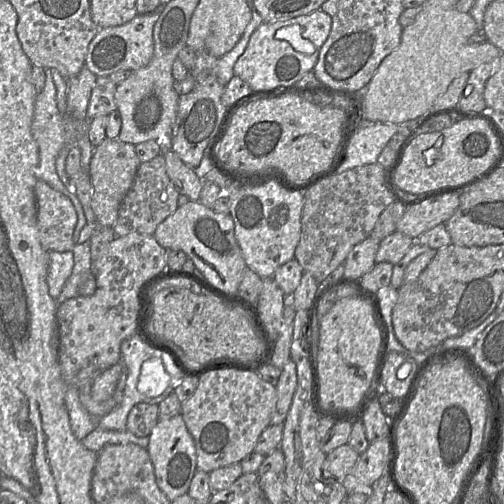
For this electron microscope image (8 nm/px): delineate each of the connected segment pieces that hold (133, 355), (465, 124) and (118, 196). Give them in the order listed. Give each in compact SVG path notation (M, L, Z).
M135 334L121 344L121 362L126 369L126 385L120 405L98 420L98 427L103 430L127 430L126 423L130 410L138 403L159 404L173 393L183 379L187 377L163 352L155 350Z
M462 120L440 131L422 133L414 138L396 169L393 184L414 197L458 188L486 173L497 154L496 138L484 120Z
M105 138L94 148L89 174L92 184L91 206L99 223L113 227L123 199L130 190L137 170L142 162L135 152L135 145L125 143L118 138Z

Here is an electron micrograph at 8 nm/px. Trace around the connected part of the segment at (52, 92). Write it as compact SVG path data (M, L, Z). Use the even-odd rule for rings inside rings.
M44 68L45 86L41 93L36 96L34 102L34 115L31 124L31 133L38 146L39 163L35 168L37 179L45 181L54 190L66 195L72 201L76 213L77 224L73 234L74 243L78 243L77 238L83 227L87 224L83 206L75 193L72 193L61 181L56 171L56 159L61 149L70 143L77 143L78 134L80 134L80 124L72 117L62 114L57 107L57 89L53 81L50 69Z

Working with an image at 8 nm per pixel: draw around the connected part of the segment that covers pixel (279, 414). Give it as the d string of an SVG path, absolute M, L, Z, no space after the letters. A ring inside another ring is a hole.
M290 359L281 370L276 384L276 402L270 423L284 424L297 387L296 364Z

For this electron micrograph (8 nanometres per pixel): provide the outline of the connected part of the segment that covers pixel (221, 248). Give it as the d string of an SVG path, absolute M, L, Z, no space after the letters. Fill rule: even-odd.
M190 200L158 225L154 238L166 250L184 251L208 285L237 301L242 300L238 288L247 265L234 231L234 221L230 214L217 213L199 201Z

